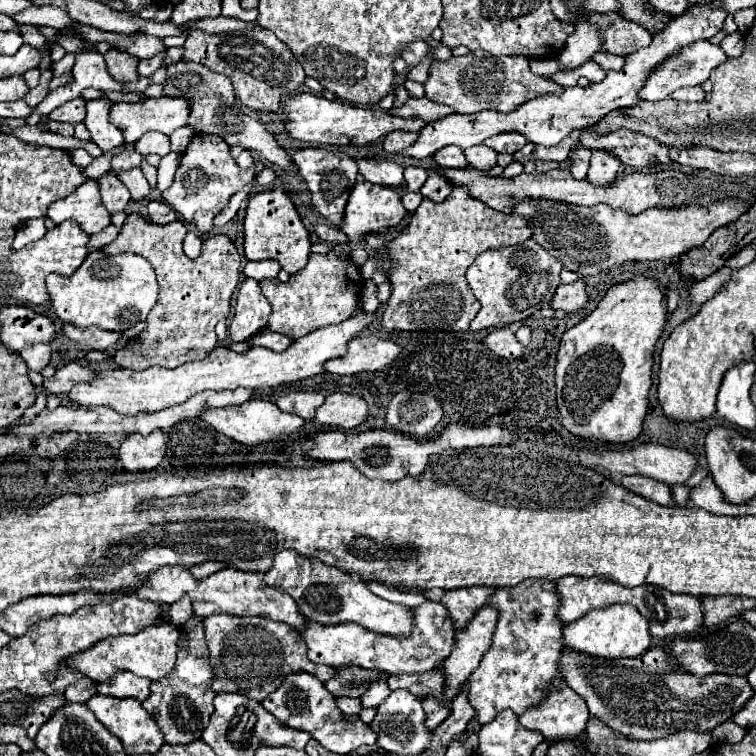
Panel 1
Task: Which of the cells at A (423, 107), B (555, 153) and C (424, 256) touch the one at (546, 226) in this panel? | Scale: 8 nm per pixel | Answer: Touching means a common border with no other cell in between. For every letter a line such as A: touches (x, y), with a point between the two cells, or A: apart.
A: apart
B: apart
C: touches (524, 218)

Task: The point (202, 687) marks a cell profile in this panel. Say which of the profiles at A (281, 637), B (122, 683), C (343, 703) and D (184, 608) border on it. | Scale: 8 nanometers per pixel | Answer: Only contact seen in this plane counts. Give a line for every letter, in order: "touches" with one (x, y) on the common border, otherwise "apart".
A: touches (209, 657)
B: touches (149, 692)
C: apart
D: touches (186, 621)

